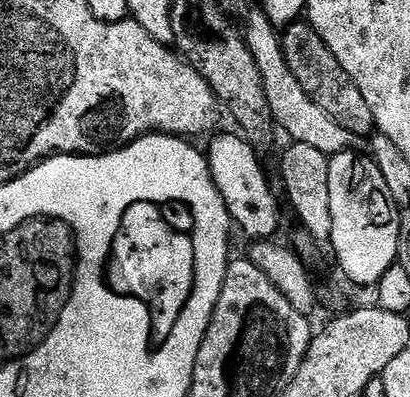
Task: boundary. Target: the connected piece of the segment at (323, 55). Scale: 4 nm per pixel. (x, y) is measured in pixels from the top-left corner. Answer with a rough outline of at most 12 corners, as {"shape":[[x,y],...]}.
{"shape":[[310,22],[282,32],[283,55],[301,89],[364,137],[373,109]]}

